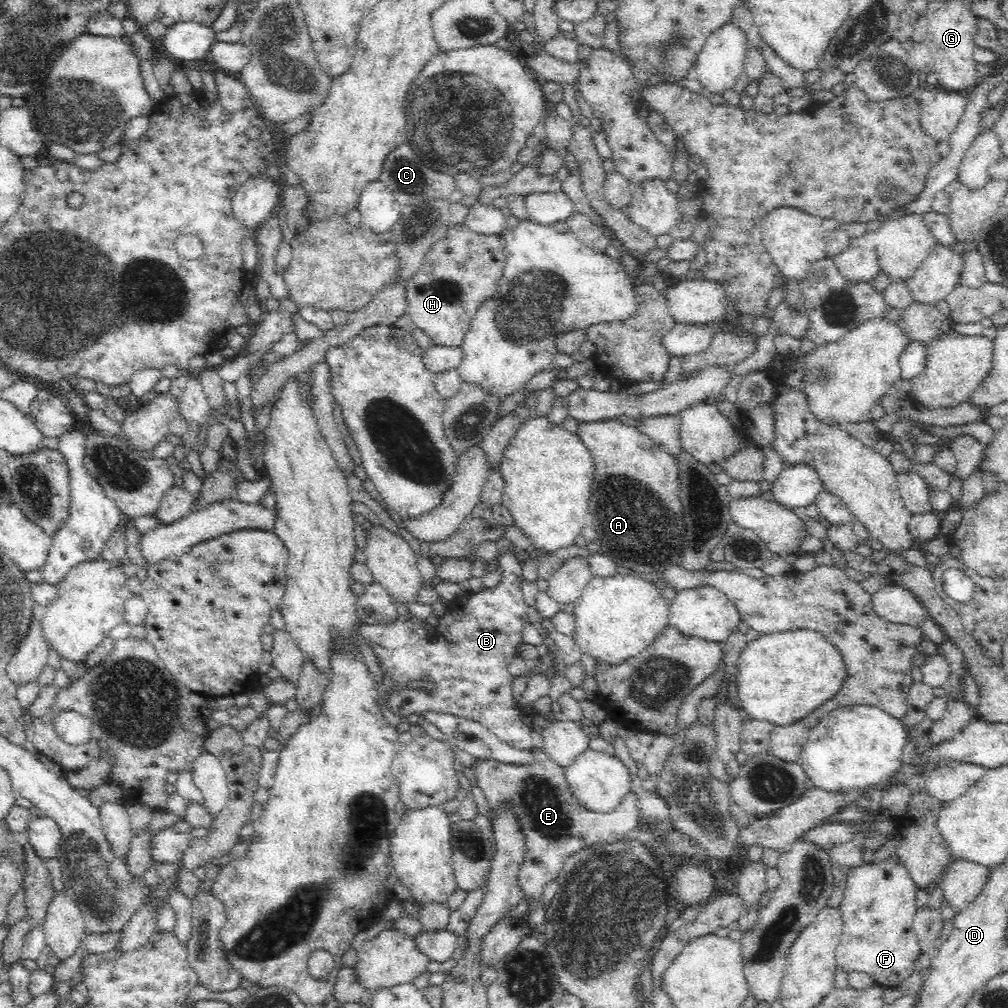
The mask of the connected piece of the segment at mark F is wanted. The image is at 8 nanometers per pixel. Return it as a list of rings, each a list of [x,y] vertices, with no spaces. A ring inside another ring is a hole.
[[[884,861],[881,865],[872,863],[850,869],[846,872],[846,889],[840,904],[844,927],[835,952],[836,969],[844,973],[863,973],[870,975],[885,989],[900,986],[914,972],[914,962],[923,951],[917,933],[913,929],[913,916],[917,911],[915,896],[918,890],[907,877],[905,870],[895,862]]]

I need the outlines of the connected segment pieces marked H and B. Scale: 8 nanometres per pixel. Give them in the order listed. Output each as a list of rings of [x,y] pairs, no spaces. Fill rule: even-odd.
[[[465,223],[453,226],[442,240],[436,241],[430,247],[422,265],[405,282],[408,317],[432,338],[434,344],[446,347],[460,346],[474,311],[495,291],[495,282],[504,262],[506,257],[497,241],[497,235],[486,236],[472,232]]]
[[[512,548],[498,552],[498,565],[504,568],[504,580],[495,588],[477,586],[473,591],[462,593],[460,597],[448,603],[448,609],[444,616],[439,618],[436,627],[436,634],[429,639],[422,625],[422,620],[414,614],[406,616],[397,614],[393,619],[378,621],[375,623],[364,623],[358,630],[362,636],[369,640],[378,659],[386,664],[386,669],[398,680],[402,692],[398,696],[389,699],[388,707],[396,716],[408,718],[412,714],[424,711],[453,714],[483,726],[492,733],[498,741],[518,750],[530,750],[532,740],[530,733],[533,728],[528,726],[526,718],[522,716],[522,708],[519,700],[514,697],[514,677],[509,673],[508,665],[519,653],[519,646],[522,644],[522,632],[524,626],[530,622],[528,607],[524,596],[520,593],[520,578],[522,568],[518,566]],[[410,682],[419,682],[420,687],[403,688]]]

